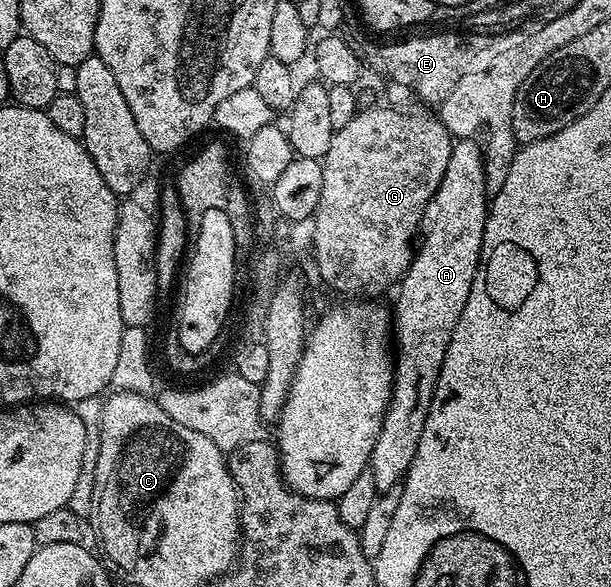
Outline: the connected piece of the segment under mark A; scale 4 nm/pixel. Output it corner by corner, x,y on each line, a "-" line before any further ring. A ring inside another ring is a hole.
475,139
456,140
441,185
437,187
436,193
424,209
421,224
423,246
420,249
418,246
414,250
407,272
403,274
397,285
399,298
395,301
395,309
393,305
395,378
391,384
389,407
381,423
381,435
377,435
377,443
373,443
373,455
369,466
369,472
373,475
373,483
379,494
389,491
389,487
403,484
403,478
407,476
409,467
413,463
413,455
417,455
417,443
421,443
421,431
425,431
429,403
435,394
439,368
445,363
445,351
449,347
453,327
457,327
457,319
461,319
461,311
465,311
465,303
469,303
469,291
479,270
479,253
484,247
483,232
489,212
489,196
484,178
483,151
480,142

